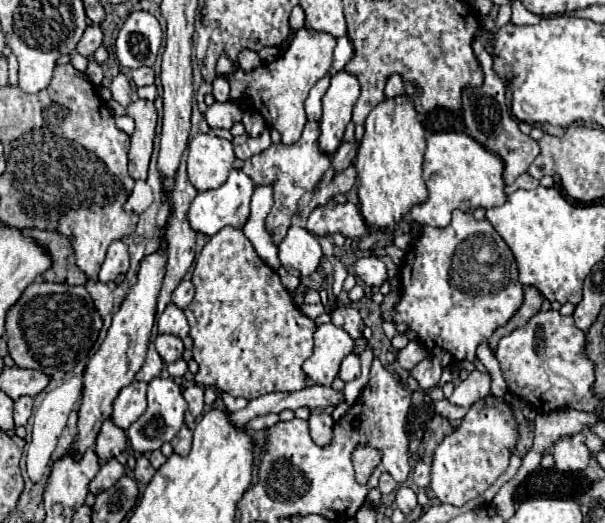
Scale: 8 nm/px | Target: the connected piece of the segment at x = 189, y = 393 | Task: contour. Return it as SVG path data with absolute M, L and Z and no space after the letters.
M190 385L184 389L184 399L188 401L188 415L196 421L204 413L204 389L200 385Z

